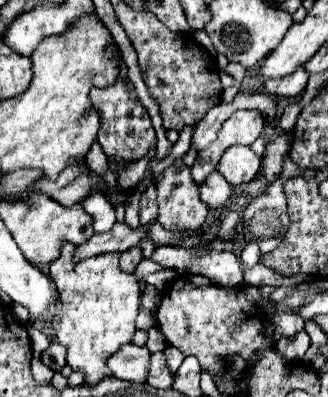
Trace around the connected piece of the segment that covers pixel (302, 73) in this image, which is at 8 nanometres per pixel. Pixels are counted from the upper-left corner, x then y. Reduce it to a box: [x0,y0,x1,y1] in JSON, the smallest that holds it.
[289,66,307,96]

